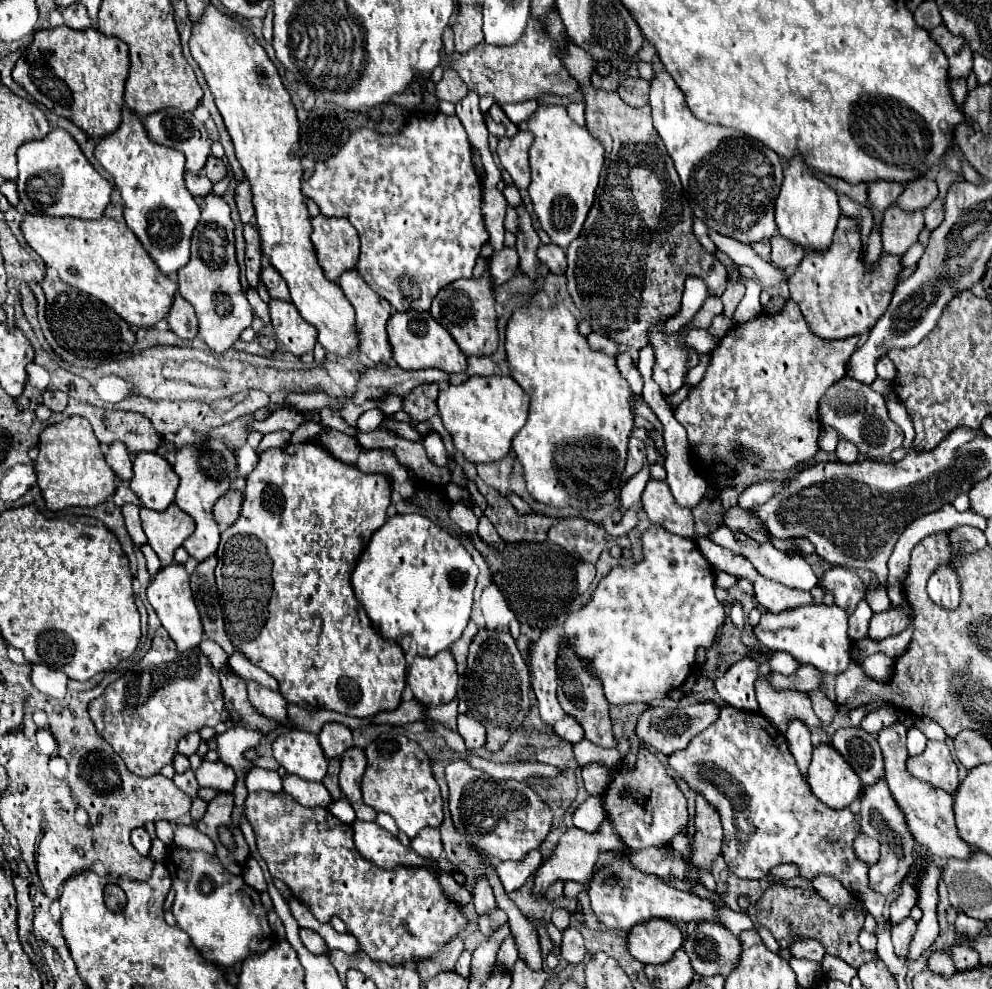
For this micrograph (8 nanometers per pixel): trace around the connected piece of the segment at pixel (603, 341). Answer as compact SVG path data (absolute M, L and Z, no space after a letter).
M588 334L588 344L590 344L592 350L604 350L610 356L618 354L618 346L612 344L612 340L608 340L608 338L600 336L600 334Z

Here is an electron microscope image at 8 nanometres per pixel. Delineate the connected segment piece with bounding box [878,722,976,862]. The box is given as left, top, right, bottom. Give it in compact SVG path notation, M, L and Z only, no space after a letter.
M894 722L892 726L886 726L878 732L878 744L882 748L882 756L884 756L884 764L886 764L886 782L888 788L896 800L896 804L902 808L906 822L910 826L910 832L914 836L914 840L922 846L926 846L930 850L930 854L934 854L936 858L940 858L942 862L948 860L968 860L976 850L966 844L958 830L956 830L956 822L954 822L954 810L952 810L952 796L922 782L922 780L914 780L908 772L906 772L906 760L908 760L908 750L906 750L906 726L900 722Z

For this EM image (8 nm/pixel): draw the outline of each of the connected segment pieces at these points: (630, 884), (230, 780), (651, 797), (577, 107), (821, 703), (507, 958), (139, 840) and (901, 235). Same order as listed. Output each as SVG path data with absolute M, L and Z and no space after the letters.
M616 856L610 864L600 868L592 876L588 894L592 900L592 910L598 916L598 920L612 930L624 932L626 936L636 924L648 922L652 918L672 918L672 920L682 920L682 922L692 922L692 920L716 922L714 906L708 900L702 900L692 892L678 890L666 884L656 874L646 874L634 868L634 864L630 864L630 860L624 862L622 856Z
M202 762L196 770L196 780L204 788L214 788L220 792L232 792L234 788L234 770L226 768L226 764L218 762Z
M638 750L638 762L632 770L620 766L614 772L610 788L604 794L604 808L630 850L666 846L676 832L686 830L686 798L666 774L664 764L648 750Z
M570 102L570 104L568 104L568 114L570 114L570 118L572 118L576 124L584 126L584 104L582 104L582 102Z
M814 690L814 692L808 692L810 694L810 700L812 700L812 706L814 706L814 712L818 714L820 722L822 722L822 730L828 728L828 724L832 722L836 710L840 708L836 702L832 702L830 698L826 698L820 690Z
M508 934L508 936L504 938L504 942L500 944L498 964L500 964L500 968L504 968L504 970L512 970L512 966L514 966L516 960L518 960L516 940L514 940L514 934Z
M134 828L132 830L132 844L140 854L148 854L150 842L152 842L152 838L148 836L148 832L144 828Z
M898 206L888 208L880 222L882 250L894 256L904 254L918 240L922 226L922 212L902 212Z

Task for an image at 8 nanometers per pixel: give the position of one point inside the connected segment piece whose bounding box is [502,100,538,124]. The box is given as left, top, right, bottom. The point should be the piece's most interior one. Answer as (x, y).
(516, 112)

